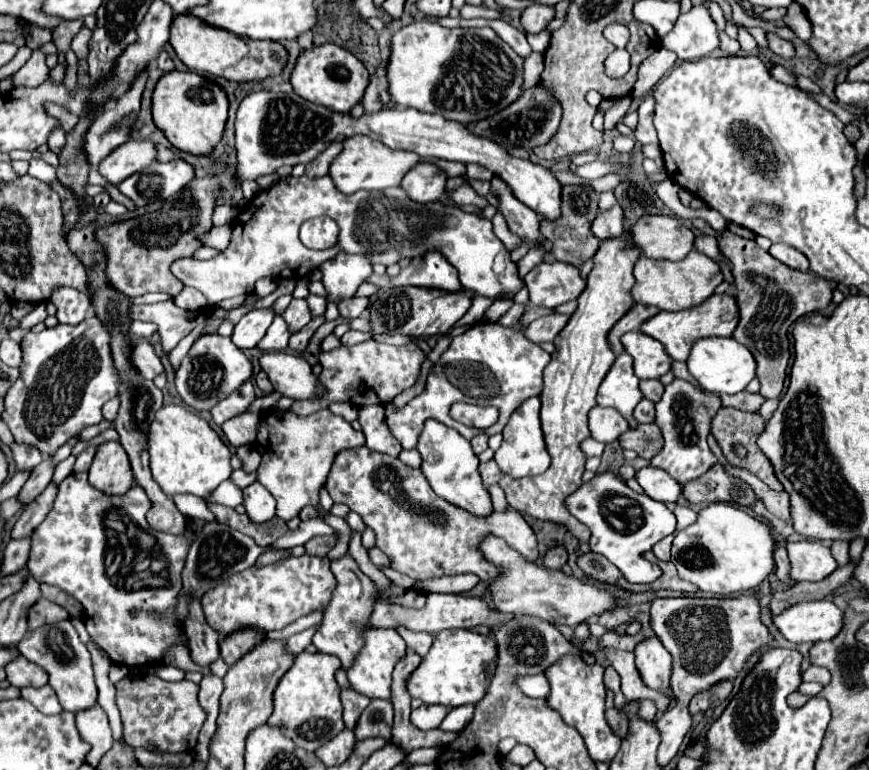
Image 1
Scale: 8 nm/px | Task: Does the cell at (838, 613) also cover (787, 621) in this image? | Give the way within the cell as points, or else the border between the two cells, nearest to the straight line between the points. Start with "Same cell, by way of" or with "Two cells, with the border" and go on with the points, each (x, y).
Same cell, by way of (810, 622)

